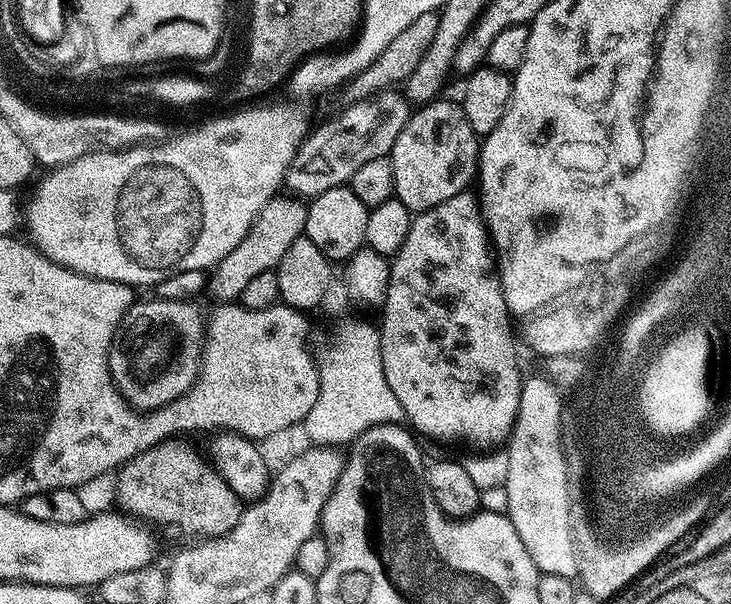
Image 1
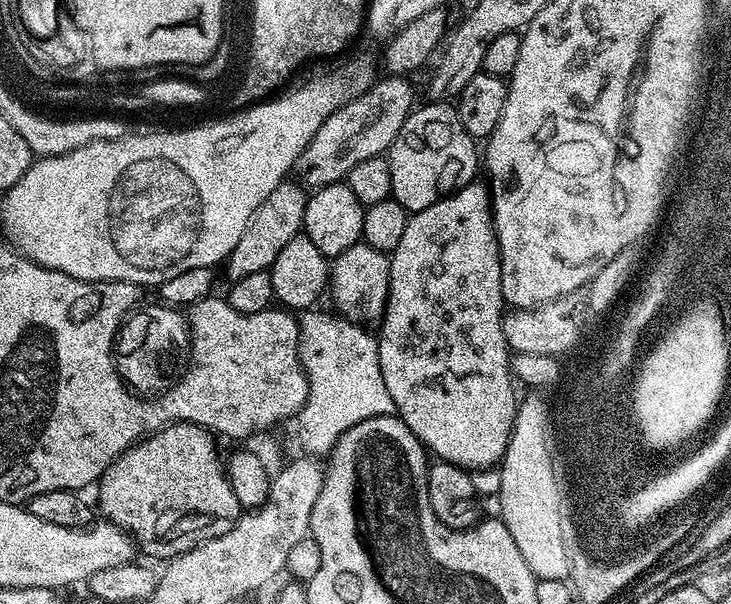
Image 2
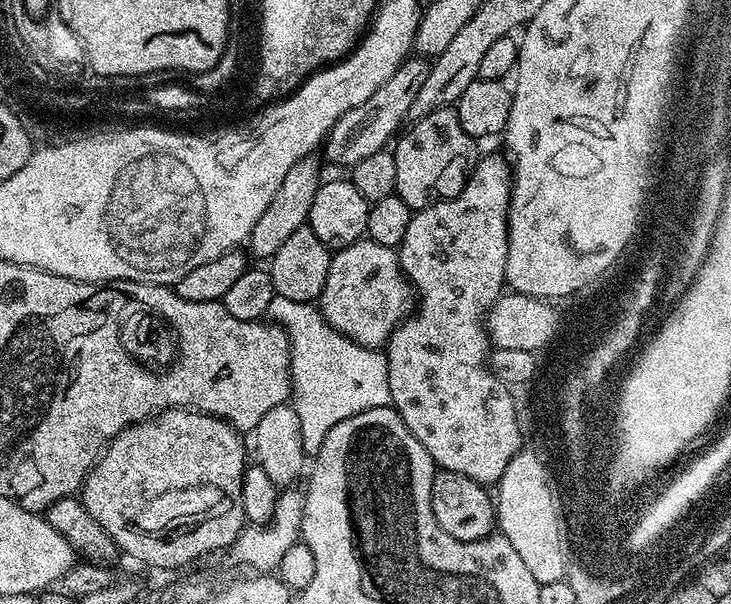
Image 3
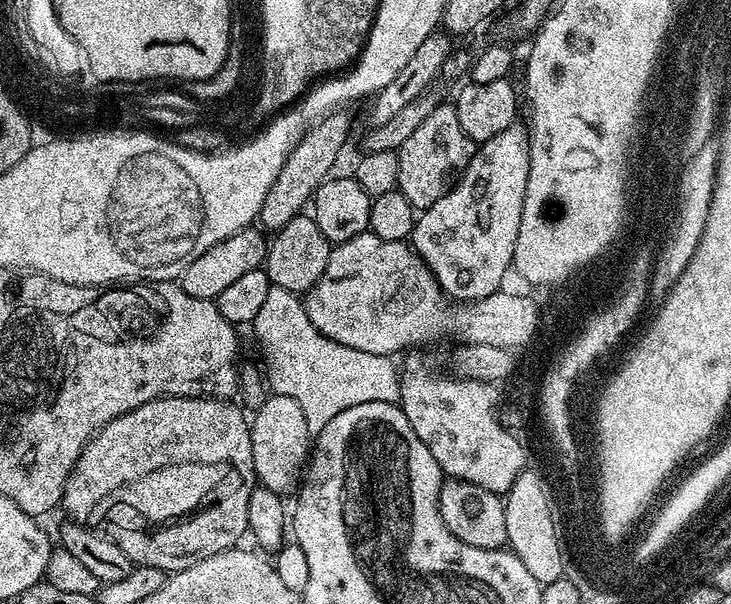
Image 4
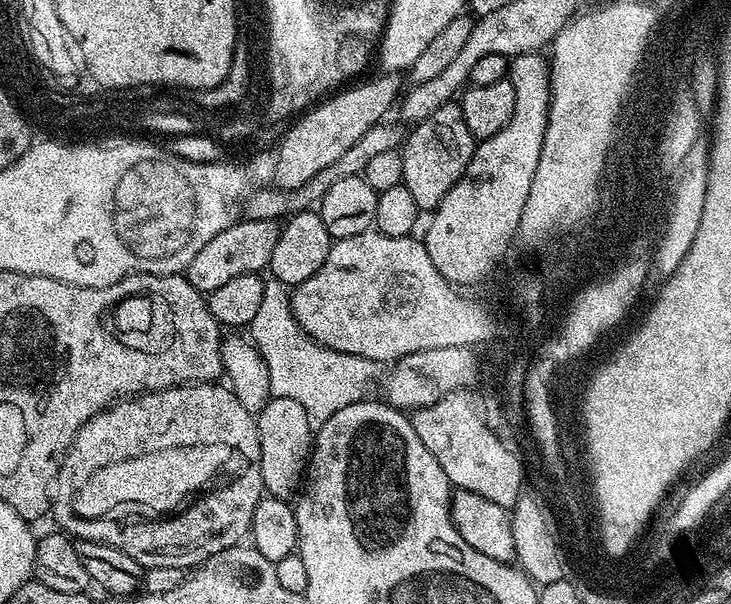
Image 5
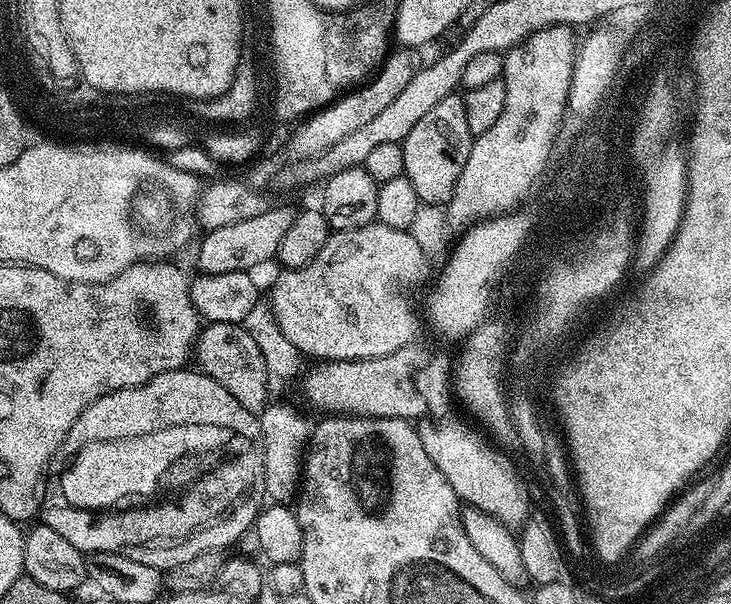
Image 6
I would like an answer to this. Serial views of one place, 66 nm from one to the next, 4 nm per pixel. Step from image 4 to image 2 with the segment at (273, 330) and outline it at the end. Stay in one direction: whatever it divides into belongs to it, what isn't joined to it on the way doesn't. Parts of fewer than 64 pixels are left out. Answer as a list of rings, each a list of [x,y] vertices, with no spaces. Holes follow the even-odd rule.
[[[304,310],[299,313],[300,326],[300,364],[308,376],[308,397],[299,410],[300,444],[312,458],[324,458],[331,453],[342,434],[351,427],[366,422],[368,418],[390,416],[395,413],[394,398],[382,382],[382,366],[378,366],[378,346],[376,336],[368,333],[367,327],[345,320],[339,314]]]

